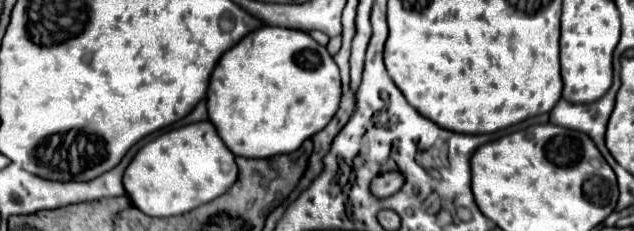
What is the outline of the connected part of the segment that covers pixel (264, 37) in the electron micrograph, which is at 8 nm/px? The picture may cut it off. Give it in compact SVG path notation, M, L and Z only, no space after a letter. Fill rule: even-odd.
M263 26L223 54L209 82L207 110L221 140L235 156L269 158L295 152L307 138L321 132L337 112L341 96L341 76L325 46L299 30Z

